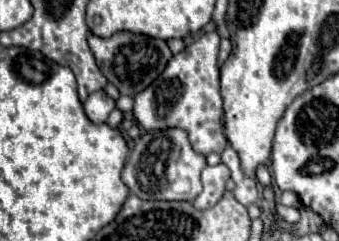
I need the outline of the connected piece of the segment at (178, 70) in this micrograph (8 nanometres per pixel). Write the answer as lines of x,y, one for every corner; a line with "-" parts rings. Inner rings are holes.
205,32
197,42
181,50
167,64
163,74
147,86
147,90
135,96
133,114
135,120
145,130
163,130
163,128
183,128
189,134
191,146
199,154
223,152
227,140
221,130
221,114
223,100
219,94
219,68
217,68
217,52
219,52
219,34

